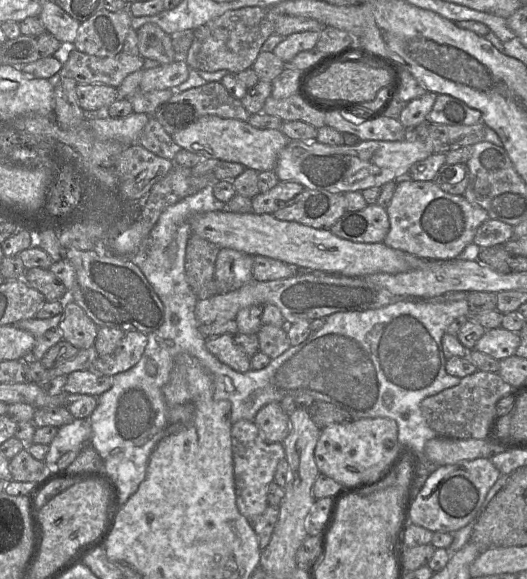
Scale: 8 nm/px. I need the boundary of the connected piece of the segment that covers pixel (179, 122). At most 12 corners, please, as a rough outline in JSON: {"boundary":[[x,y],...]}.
{"boundary":[[221,82],[176,91],[152,115],[172,135],[215,115],[251,114]]}

